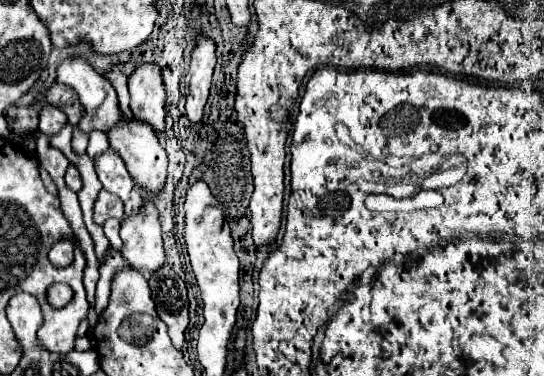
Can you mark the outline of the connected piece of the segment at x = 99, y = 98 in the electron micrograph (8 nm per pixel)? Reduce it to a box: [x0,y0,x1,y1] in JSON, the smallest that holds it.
[56,57,120,133]

